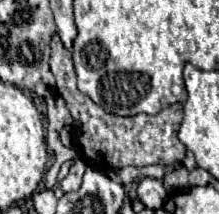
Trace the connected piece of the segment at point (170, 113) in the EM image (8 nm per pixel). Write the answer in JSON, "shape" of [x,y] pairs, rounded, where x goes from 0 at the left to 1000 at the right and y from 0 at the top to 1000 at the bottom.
{"shape":[[[251,159],[233,187],[233,336],[260,374],[260,430],[297,458],[306,505],[342,561],[370,570],[352,598],[352,673],[370,692],[370,729],[406,776],[671,776],[726,757],[836,757],[845,682],[808,645],[826,551],[836,551],[836,486],[781,486],[772,505],[735,514],[708,542],[626,533],[589,551],[553,551],[525,533],[489,533],[461,495],[443,495],[397,439],[352,411],[352,355],[324,290],[324,243],[297,234],[288,196]]]}

